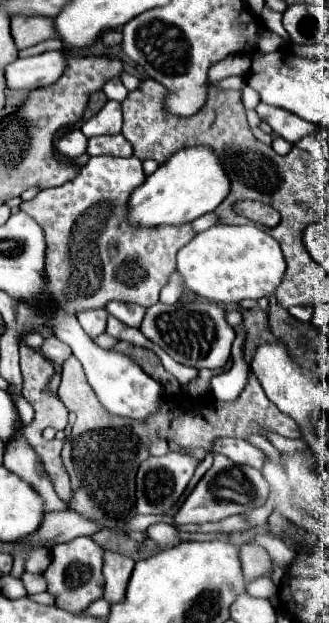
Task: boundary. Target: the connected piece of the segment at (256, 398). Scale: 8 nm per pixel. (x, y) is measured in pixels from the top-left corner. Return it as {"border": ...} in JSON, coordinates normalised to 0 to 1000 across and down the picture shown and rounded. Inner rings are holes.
{"border":[[[216,570],[191,583],[185,602],[191,605],[179,618],[179,637],[204,657],[234,663],[216,701],[204,701],[191,721],[191,743],[228,788],[210,814],[258,823],[258,830],[307,836],[325,849],[350,849],[410,827],[410,759],[416,750],[453,734],[453,717],[465,714],[465,708],[495,705],[562,721],[611,717],[623,724],[641,724],[660,701],[745,705],[757,698],[799,698],[818,692],[878,705],[915,701],[903,679],[884,669],[866,669],[805,637],[793,615],[781,612],[769,596],[757,596],[751,618],[714,644],[672,647],[641,637],[587,644],[587,637],[550,631],[544,640],[502,637],[495,644],[483,644],[477,660],[435,676],[404,676],[325,663],[301,647],[289,628],[277,624],[234,573]]]}

